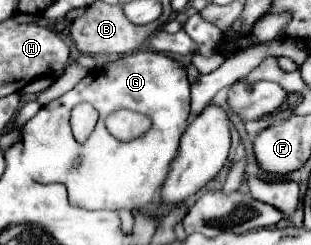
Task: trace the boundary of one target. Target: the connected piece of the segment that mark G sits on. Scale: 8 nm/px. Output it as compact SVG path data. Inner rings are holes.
M137 52L107 64L99 72L89 72L73 90L49 102L27 120L21 130L25 164L35 182L65 184L71 204L81 204L87 210L137 210L157 196L179 148L187 118L189 80L185 70L171 56ZM81 102L89 102L99 112L99 122L83 144L75 140L69 124L71 110ZM121 108L149 116L153 122L151 130L129 142L113 138L105 128L105 118Z

